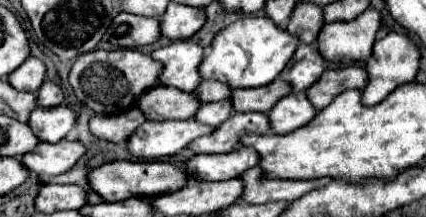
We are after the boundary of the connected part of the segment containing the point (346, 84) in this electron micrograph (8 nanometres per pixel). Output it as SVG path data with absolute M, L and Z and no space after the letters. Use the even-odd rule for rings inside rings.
M342 67L342 69L328 69L322 77L306 89L306 95L316 111L324 109L336 95L346 89L364 89L368 75L362 67Z

